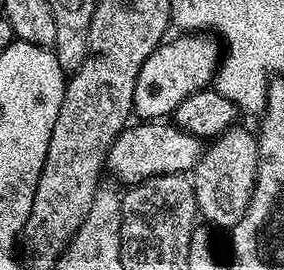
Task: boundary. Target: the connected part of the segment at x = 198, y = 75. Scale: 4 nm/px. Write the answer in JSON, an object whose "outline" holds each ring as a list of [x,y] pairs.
{"outline":[[[179,34],[181,36],[172,40],[164,41],[147,58],[139,76],[136,78],[135,94],[133,95],[134,113],[144,121],[157,122],[172,115],[177,109],[179,102],[192,92],[198,92],[201,88],[208,87],[216,77],[220,67],[221,46],[220,43],[209,34]]]}

